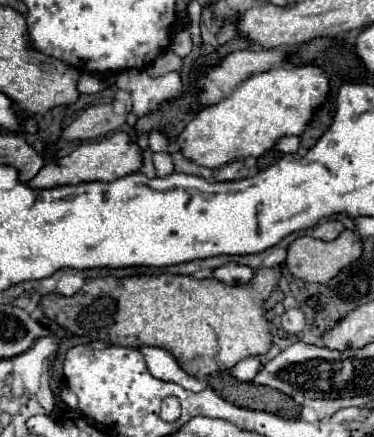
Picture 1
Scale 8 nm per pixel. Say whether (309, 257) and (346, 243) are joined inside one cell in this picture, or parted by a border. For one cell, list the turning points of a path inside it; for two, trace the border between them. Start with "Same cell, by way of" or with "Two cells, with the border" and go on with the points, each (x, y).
Same cell, by way of (326, 257)

